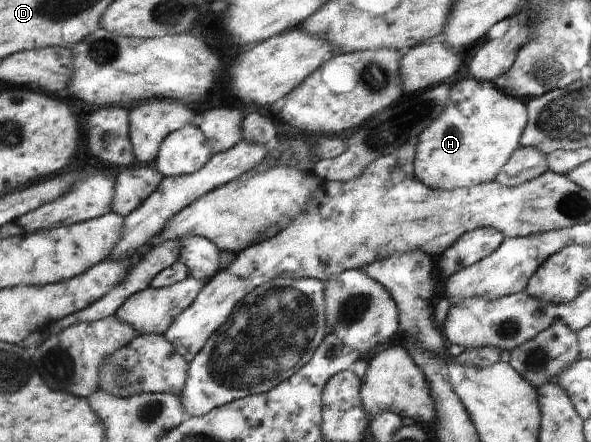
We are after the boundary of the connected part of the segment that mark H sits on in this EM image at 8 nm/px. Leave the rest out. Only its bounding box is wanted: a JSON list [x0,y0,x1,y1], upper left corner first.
[414,77,528,191]

